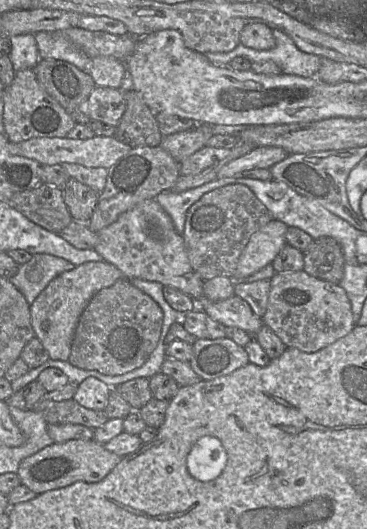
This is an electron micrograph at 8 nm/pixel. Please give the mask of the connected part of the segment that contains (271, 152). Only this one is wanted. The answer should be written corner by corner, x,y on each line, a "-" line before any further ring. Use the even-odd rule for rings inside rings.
256,147
246,155
223,166
217,174
217,179
233,177
252,169
270,169
273,165
283,161
288,155
280,147

